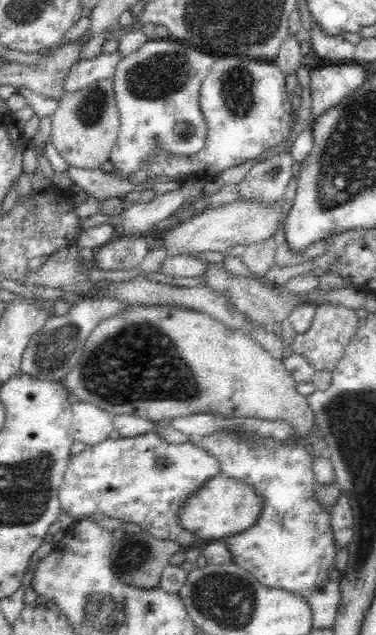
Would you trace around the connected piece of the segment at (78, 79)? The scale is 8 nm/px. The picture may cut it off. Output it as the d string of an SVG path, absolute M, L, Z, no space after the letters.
M119 51L111 52L111 54L102 52L94 57L91 60L79 60L77 64L71 66L63 84L63 92L82 89L99 79L111 79L122 60Z

